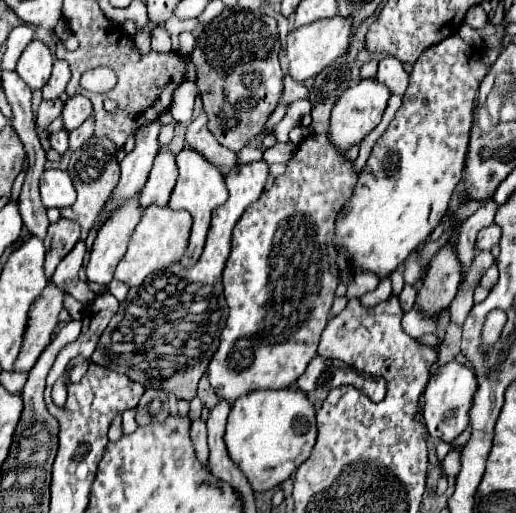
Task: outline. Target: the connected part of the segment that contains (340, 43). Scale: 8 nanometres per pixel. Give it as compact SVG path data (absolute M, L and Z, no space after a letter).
M333 16L327 20L317 20L309 26L301 26L287 36L287 60L289 60L289 72L295 80L309 80L311 76L317 76L323 68L327 68L331 62L335 62L339 56L343 56L353 40L353 18Z

